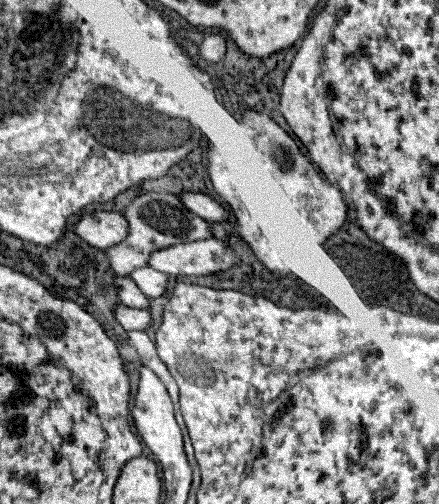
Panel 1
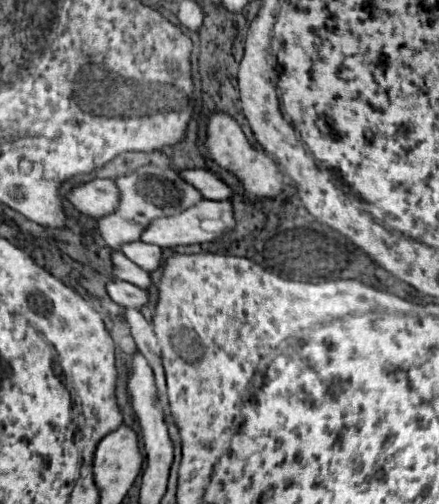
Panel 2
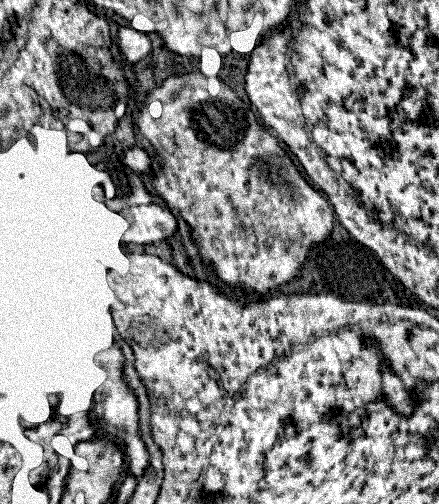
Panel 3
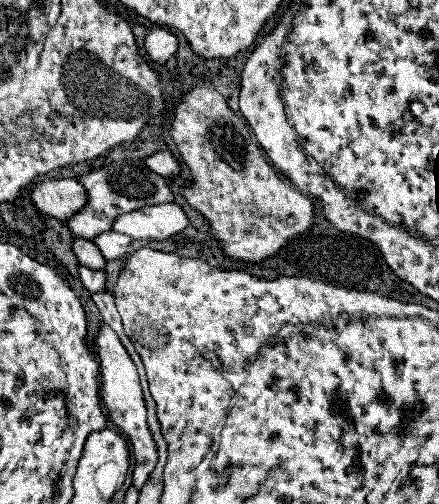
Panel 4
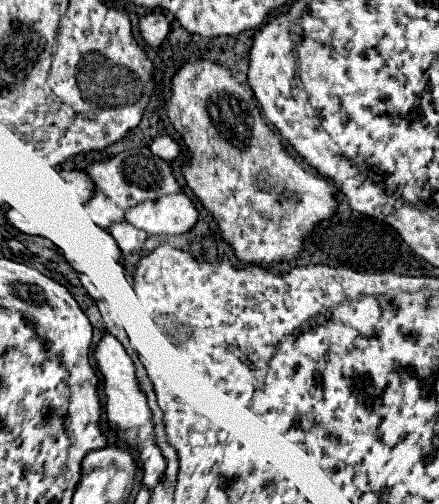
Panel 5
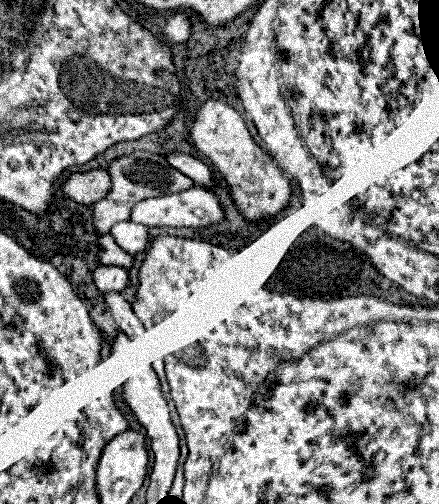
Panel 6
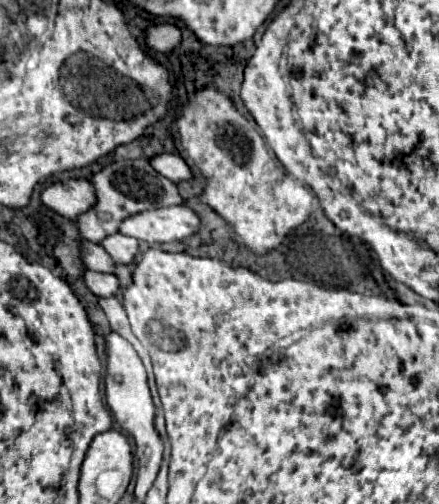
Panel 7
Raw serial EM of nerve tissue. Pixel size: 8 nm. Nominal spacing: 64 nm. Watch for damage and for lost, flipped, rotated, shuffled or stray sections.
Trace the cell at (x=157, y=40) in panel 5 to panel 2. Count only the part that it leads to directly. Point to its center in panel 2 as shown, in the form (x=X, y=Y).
(x=190, y=14)

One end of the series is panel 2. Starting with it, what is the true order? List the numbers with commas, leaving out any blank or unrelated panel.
2, 6, 1, 7, 4, 5, 3

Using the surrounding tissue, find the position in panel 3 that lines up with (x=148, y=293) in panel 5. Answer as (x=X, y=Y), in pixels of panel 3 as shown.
(x=130, y=298)

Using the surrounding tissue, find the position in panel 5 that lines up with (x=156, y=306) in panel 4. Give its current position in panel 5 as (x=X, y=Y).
(x=185, y=306)

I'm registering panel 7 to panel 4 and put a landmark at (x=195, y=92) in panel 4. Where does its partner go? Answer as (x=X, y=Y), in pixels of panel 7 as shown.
(x=194, y=87)

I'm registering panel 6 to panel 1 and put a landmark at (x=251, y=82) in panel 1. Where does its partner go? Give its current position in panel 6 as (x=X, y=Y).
(x=209, y=62)

